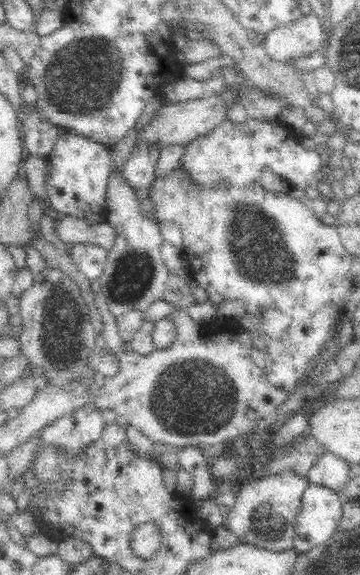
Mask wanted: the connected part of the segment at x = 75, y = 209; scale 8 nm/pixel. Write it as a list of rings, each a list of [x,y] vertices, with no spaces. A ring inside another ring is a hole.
[[[68,131],[57,135],[46,161],[51,167],[43,184],[51,207],[58,213],[70,213],[81,218],[89,226],[105,222],[106,191],[112,164],[109,147],[105,143],[89,139],[86,134]]]

